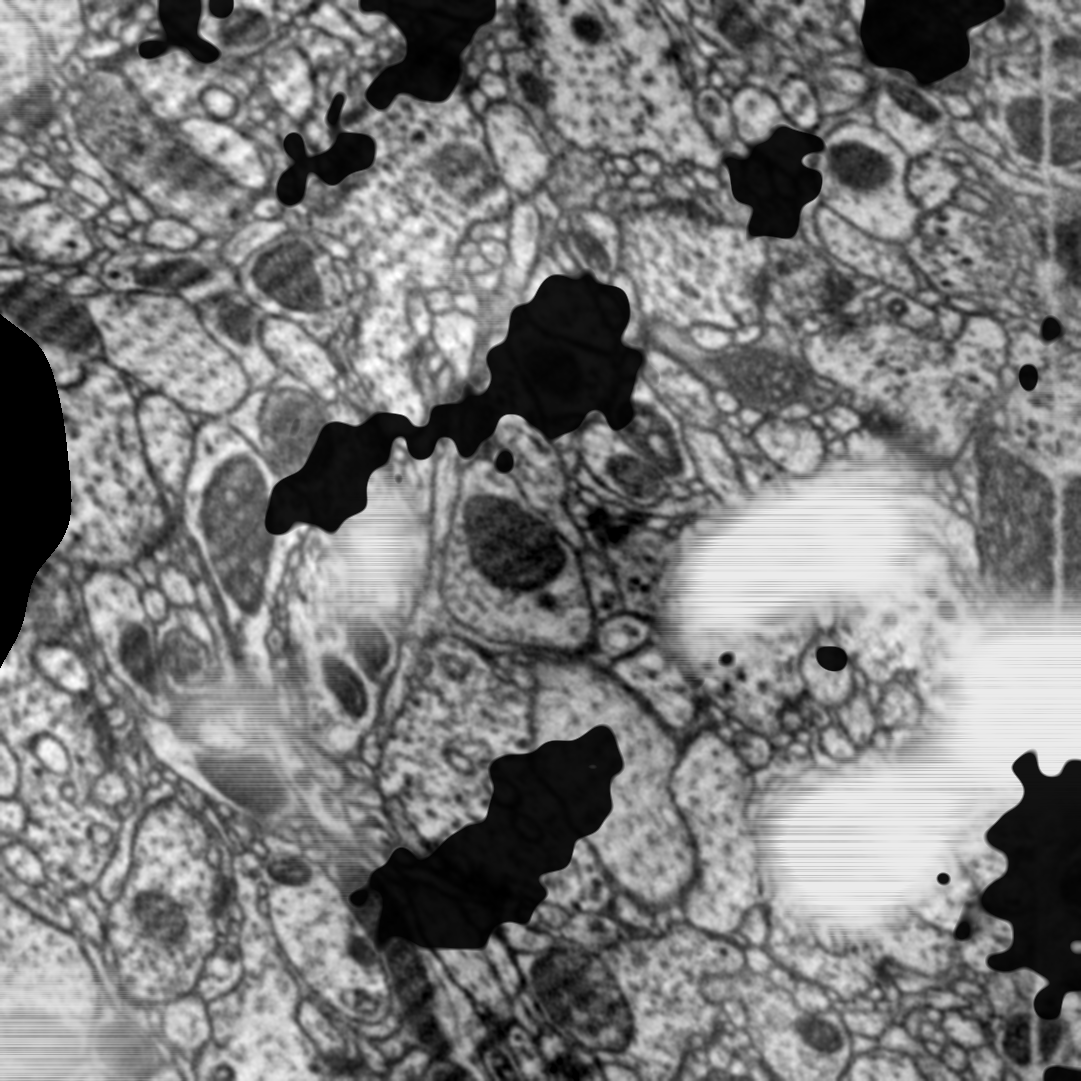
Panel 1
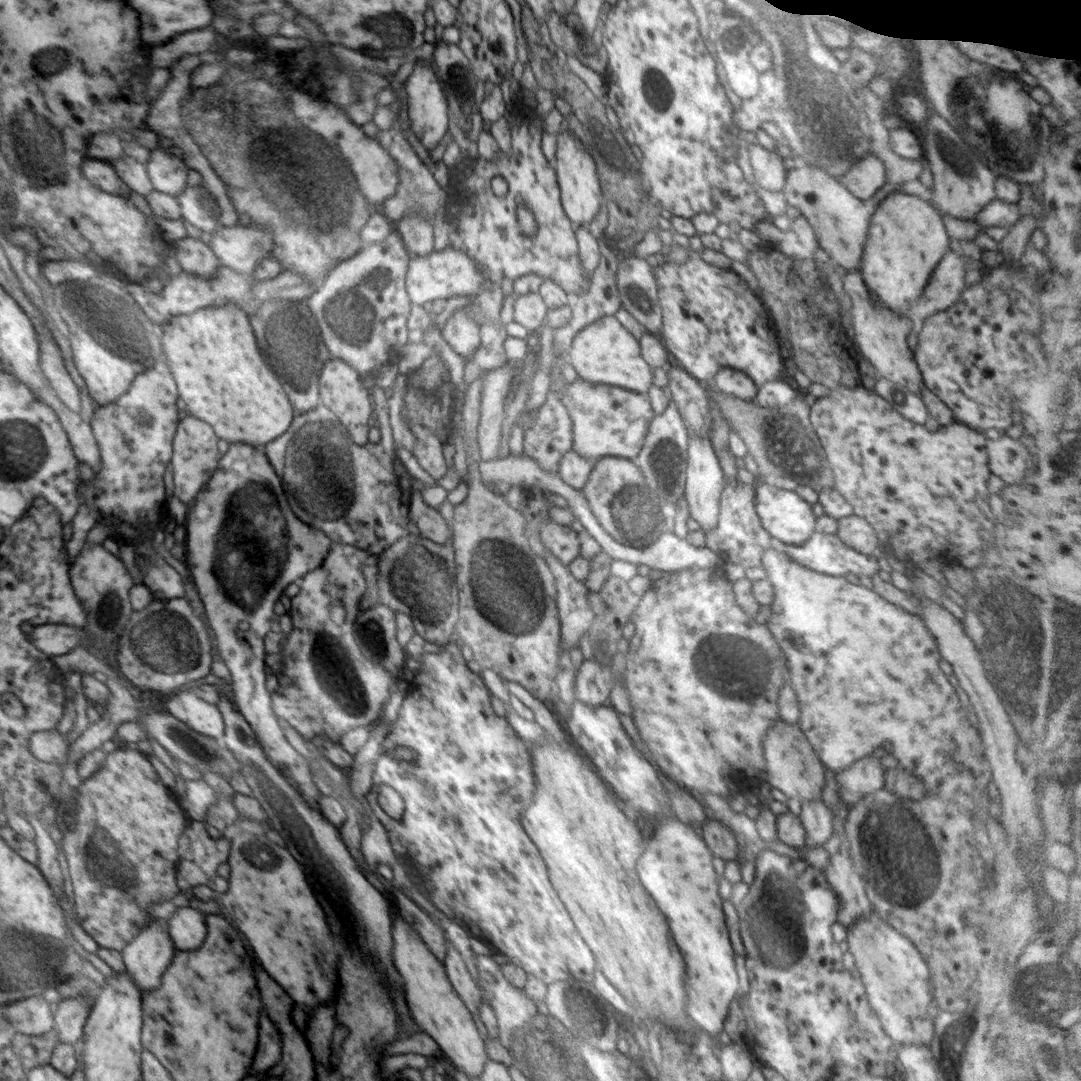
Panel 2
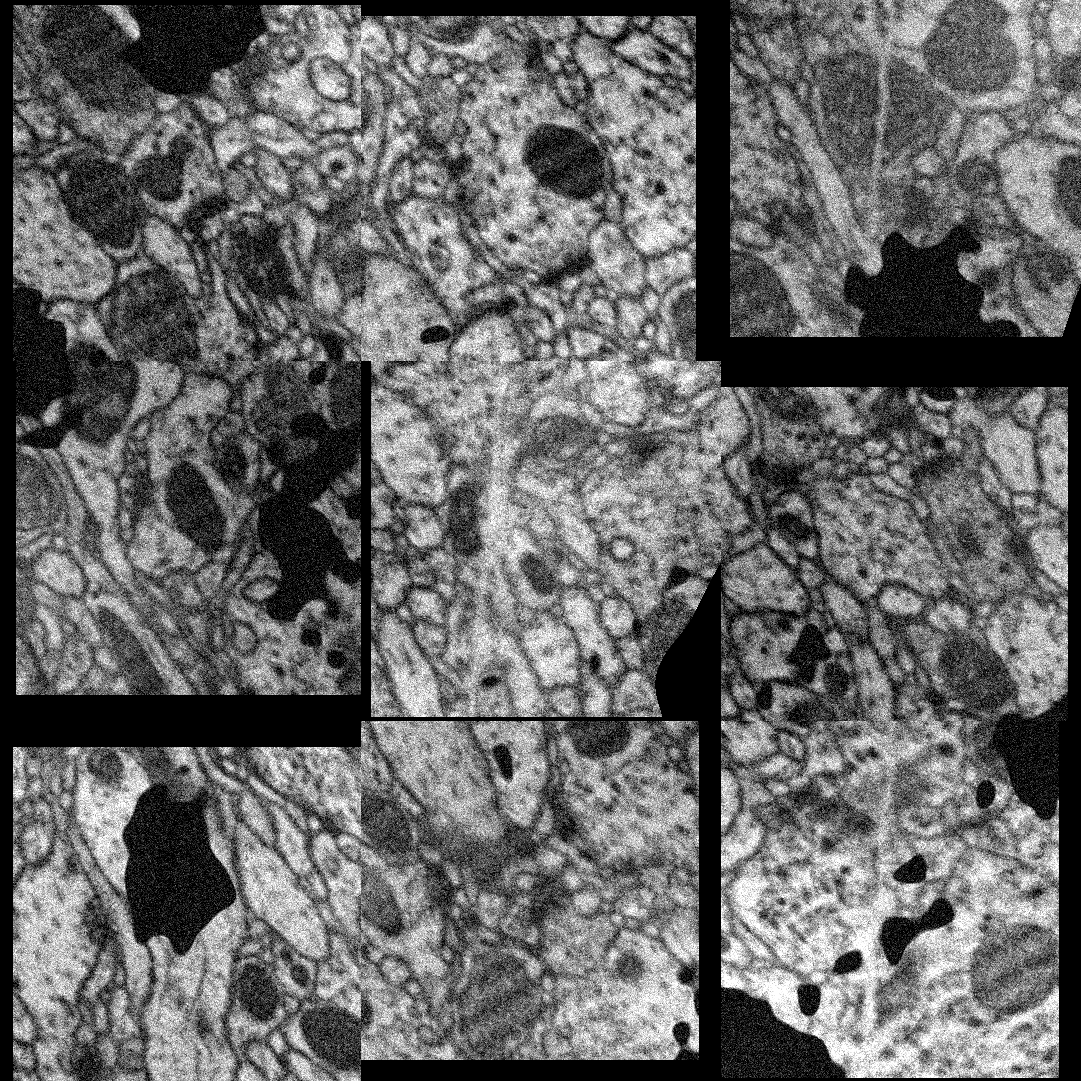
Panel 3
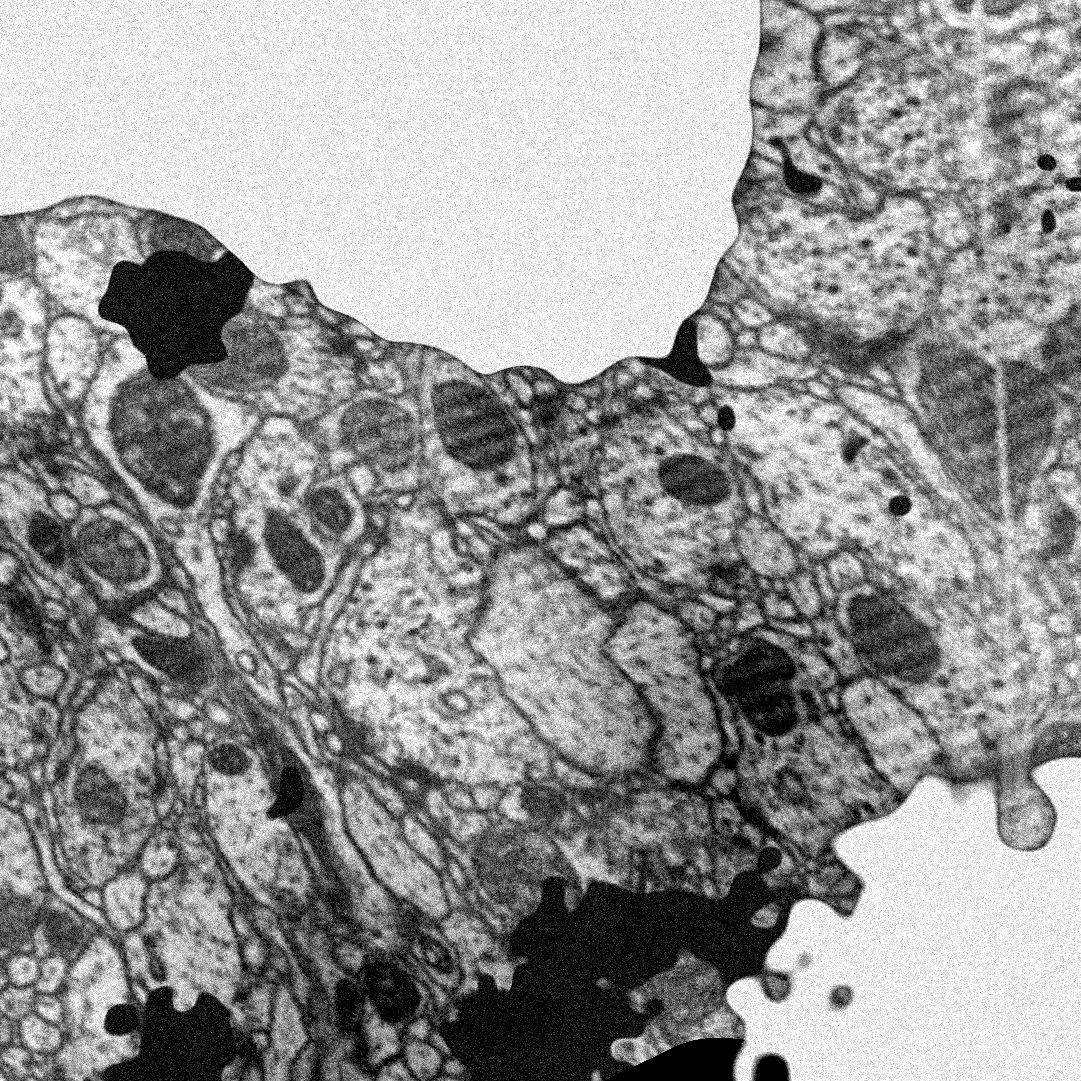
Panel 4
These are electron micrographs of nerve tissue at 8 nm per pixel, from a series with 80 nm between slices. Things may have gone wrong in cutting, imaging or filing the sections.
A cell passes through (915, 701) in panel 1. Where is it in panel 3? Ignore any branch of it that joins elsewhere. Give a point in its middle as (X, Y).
(663, 273)

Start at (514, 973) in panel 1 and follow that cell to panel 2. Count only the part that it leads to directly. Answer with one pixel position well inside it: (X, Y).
(463, 983)

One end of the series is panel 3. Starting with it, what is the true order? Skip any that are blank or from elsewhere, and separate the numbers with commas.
3, 2, 4, 1

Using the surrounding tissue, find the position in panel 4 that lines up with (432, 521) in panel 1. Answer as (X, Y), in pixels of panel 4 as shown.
(405, 407)

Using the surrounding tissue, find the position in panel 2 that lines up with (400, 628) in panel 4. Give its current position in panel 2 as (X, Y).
(449, 780)

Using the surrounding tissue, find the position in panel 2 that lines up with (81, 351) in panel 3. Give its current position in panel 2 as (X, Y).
(250, 489)

